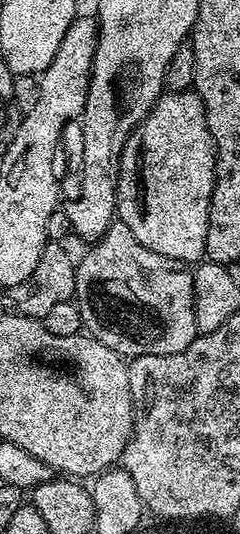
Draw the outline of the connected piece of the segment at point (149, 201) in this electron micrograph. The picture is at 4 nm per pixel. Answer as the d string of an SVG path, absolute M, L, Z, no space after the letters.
M194 90L185 91L167 91L159 96L157 102L151 107L151 111L143 118L140 126L135 128L134 133L127 138L121 153L119 162L119 180L117 181L117 197L115 198L115 210L117 212L118 222L129 225L133 237L145 249L153 249L153 253L161 253L161 257L176 259L188 265L195 265L204 258L205 241L207 240L207 226L209 225L209 205L211 204L211 194L215 184L215 143L211 140L209 125L205 121L205 105L201 97L196 95Z

